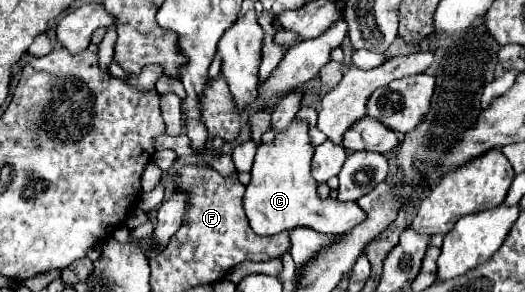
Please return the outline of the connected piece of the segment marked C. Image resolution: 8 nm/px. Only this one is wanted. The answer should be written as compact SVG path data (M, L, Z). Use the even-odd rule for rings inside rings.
M294 119L284 131L276 133L276 139L268 145L258 145L252 179L244 193L244 211L248 225L256 235L278 235L282 231L292 231L296 227L310 227L326 235L342 235L364 221L364 211L358 203L342 203L332 197L320 199L316 193L316 181L310 175L310 161L314 155L314 145L308 135L308 123L304 119Z

